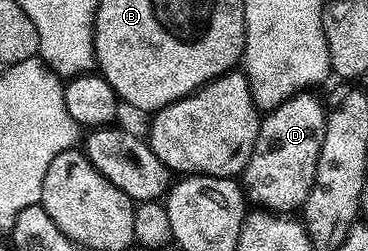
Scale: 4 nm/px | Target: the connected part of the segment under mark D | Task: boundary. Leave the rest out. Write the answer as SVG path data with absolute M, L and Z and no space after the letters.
M314 95L289 97L278 108L261 118L252 155L240 174L242 191L251 206L275 215L290 215L301 210L316 179L320 147L324 147L327 106Z

